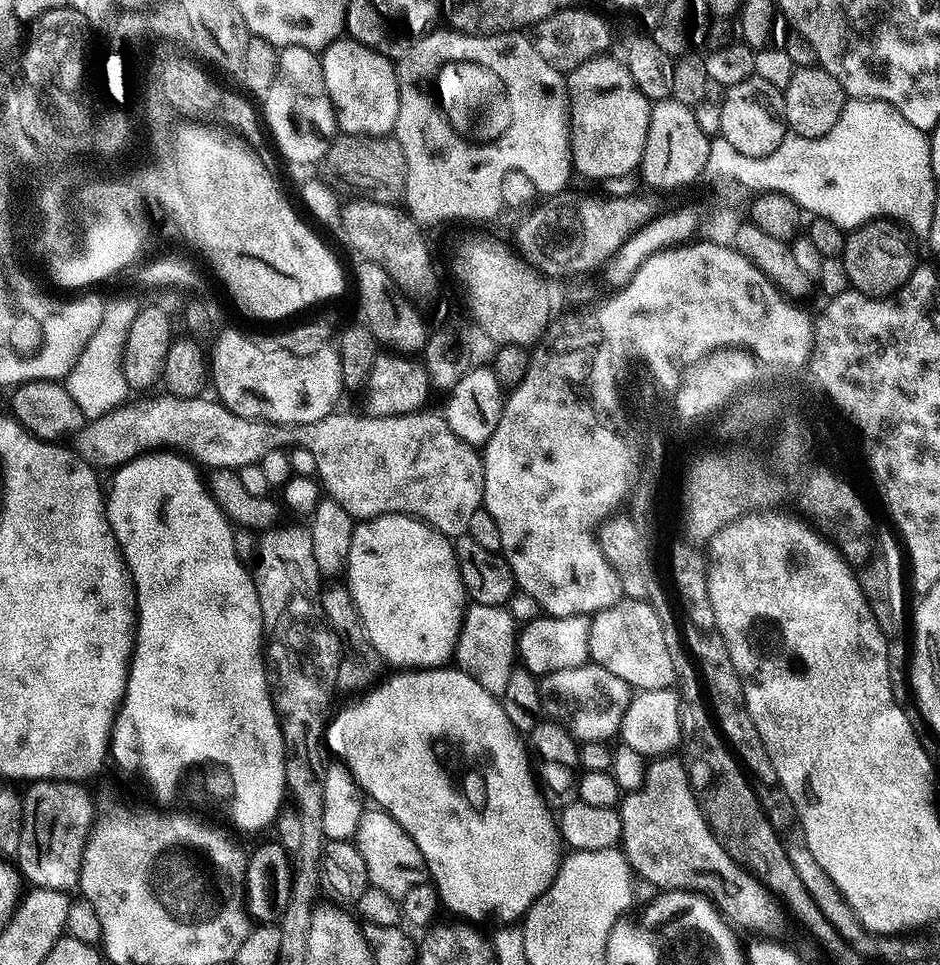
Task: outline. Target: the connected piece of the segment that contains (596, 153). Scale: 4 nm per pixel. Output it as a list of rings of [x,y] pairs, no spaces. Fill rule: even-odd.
[[[601,54],[593,56],[591,60],[582,62],[576,65],[571,72],[566,76],[566,91],[570,101],[570,143],[572,146],[572,166],[577,173],[580,172],[584,176],[589,176],[592,180],[599,180],[605,182],[608,179],[616,177],[625,177],[627,174],[632,174],[639,169],[640,159],[644,153],[644,143],[646,142],[646,134],[648,133],[648,123],[650,122],[650,114],[652,113],[652,104],[645,96],[640,93],[638,86],[634,82],[634,78],[630,78],[628,67],[624,65],[619,59],[616,60],[612,54]]]

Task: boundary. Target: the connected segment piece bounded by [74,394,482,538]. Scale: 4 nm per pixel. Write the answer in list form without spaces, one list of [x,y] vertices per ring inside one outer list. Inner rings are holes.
[[[148,394],[145,400],[135,400],[135,398],[129,399],[123,404],[117,405],[116,408],[109,409],[108,412],[101,416],[91,417],[75,433],[74,439],[76,439],[76,445],[74,445],[74,451],[81,460],[88,461],[89,464],[95,466],[97,469],[103,470],[115,470],[120,467],[121,464],[128,464],[135,456],[142,456],[149,452],[157,450],[175,450],[177,453],[183,454],[185,457],[191,458],[197,465],[203,466],[205,469],[211,470],[214,468],[230,468],[233,470],[239,470],[242,466],[247,464],[261,463],[271,452],[276,452],[279,448],[285,448],[285,450],[291,450],[293,448],[301,448],[302,450],[308,450],[311,457],[314,458],[316,463],[316,476],[318,477],[318,483],[326,493],[327,499],[333,500],[342,506],[342,510],[346,510],[354,518],[360,520],[370,520],[374,516],[389,516],[390,514],[398,514],[399,516],[413,516],[415,520],[422,520],[424,523],[436,528],[443,536],[449,538],[456,538],[465,531],[467,524],[467,518],[471,512],[476,508],[481,507],[482,504],[482,460],[478,455],[477,449],[471,444],[463,444],[458,437],[453,435],[448,429],[448,423],[444,421],[443,415],[437,414],[436,416],[432,412],[424,412],[425,410],[417,410],[415,412],[408,412],[405,416],[370,416],[367,414],[361,414],[361,416],[339,416],[339,414],[333,414],[322,418],[318,422],[306,422],[305,424],[272,424],[268,420],[251,420],[250,418],[242,418],[238,414],[234,414],[223,404],[217,402],[215,399],[204,400],[200,396],[194,398],[178,398],[177,396],[169,396],[167,394],[159,394],[160,396],[152,396],[156,394]]]

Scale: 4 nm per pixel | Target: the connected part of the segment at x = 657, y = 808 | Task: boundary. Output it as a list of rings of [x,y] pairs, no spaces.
[[[656,758],[651,761],[645,767],[644,770],[644,784],[641,786],[639,792],[629,792],[627,795],[621,799],[618,805],[618,811],[620,813],[620,821],[622,822],[622,834],[620,835],[622,841],[622,851],[625,856],[628,858],[628,863],[635,875],[637,877],[640,876],[645,880],[648,884],[653,884],[656,887],[656,890],[663,890],[666,892],[698,892],[702,896],[706,896],[711,900],[711,902],[715,905],[717,909],[721,912],[721,915],[724,916],[726,920],[732,925],[734,925],[737,929],[750,930],[752,932],[760,932],[756,934],[761,934],[764,936],[768,936],[772,934],[776,934],[780,930],[780,925],[784,922],[784,916],[786,917],[785,911],[779,902],[779,899],[771,892],[769,892],[768,888],[765,887],[763,883],[755,876],[749,872],[748,869],[741,867],[739,863],[729,853],[725,850],[724,847],[718,842],[715,835],[713,835],[710,830],[710,826],[704,820],[704,816],[700,812],[700,807],[698,806],[698,802],[694,798],[694,794],[692,793],[692,787],[688,784],[688,772],[684,768],[683,763],[679,759],[672,760],[676,758]]]

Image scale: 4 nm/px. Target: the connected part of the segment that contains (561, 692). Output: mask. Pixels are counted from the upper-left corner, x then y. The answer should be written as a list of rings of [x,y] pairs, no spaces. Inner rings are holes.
[[[587,663],[582,666],[574,666],[570,670],[558,670],[549,672],[547,676],[540,680],[540,702],[545,713],[548,712],[553,721],[563,724],[577,741],[611,741],[611,736],[615,737],[622,726],[622,718],[626,714],[628,704],[632,701],[633,689],[629,688],[618,674],[610,674],[600,664]]]

